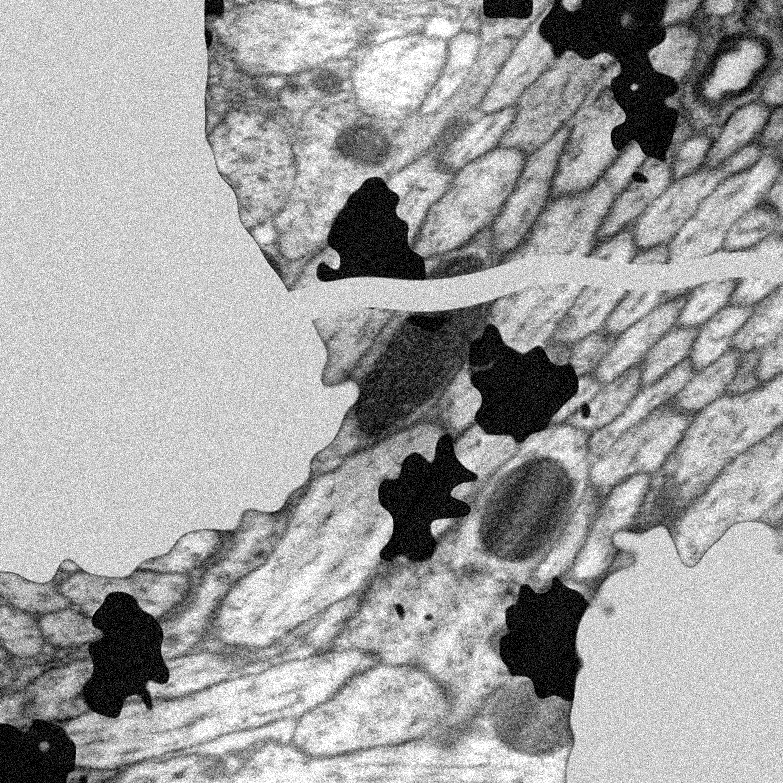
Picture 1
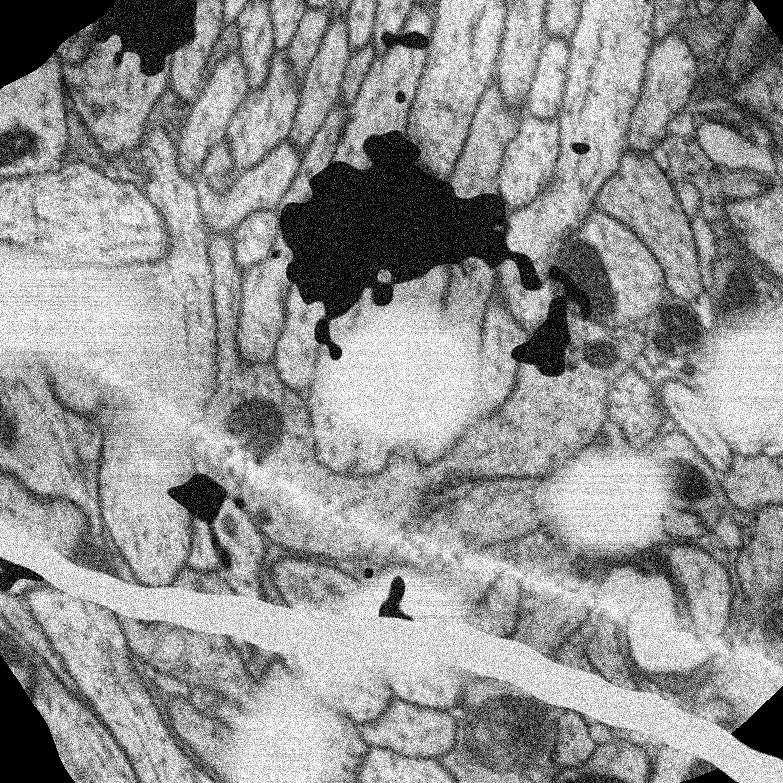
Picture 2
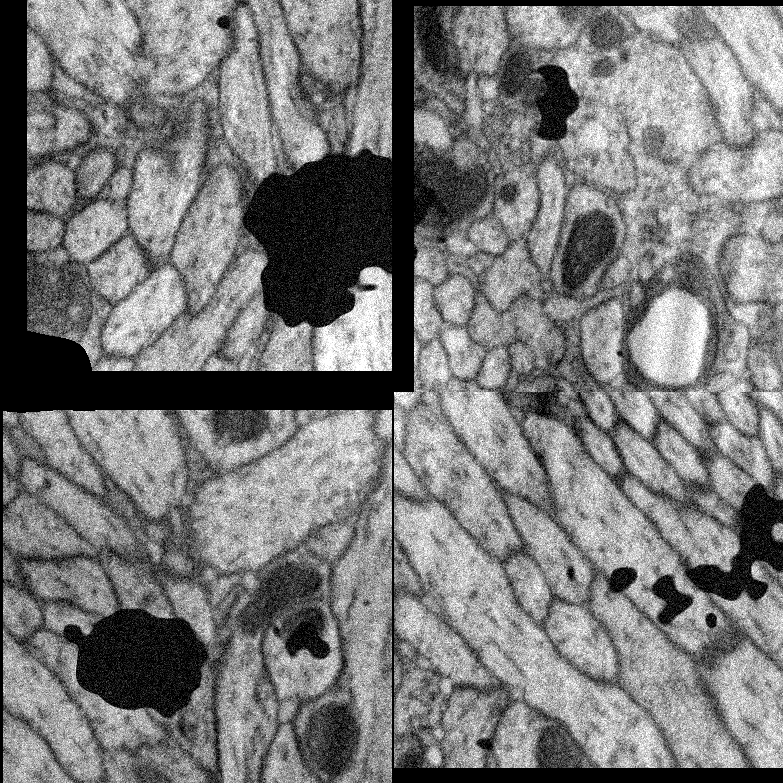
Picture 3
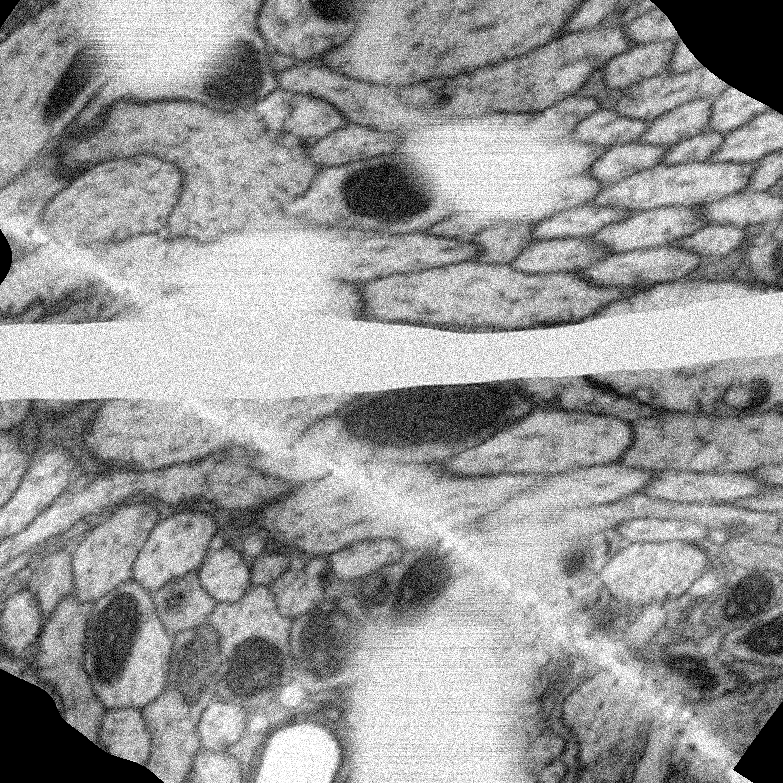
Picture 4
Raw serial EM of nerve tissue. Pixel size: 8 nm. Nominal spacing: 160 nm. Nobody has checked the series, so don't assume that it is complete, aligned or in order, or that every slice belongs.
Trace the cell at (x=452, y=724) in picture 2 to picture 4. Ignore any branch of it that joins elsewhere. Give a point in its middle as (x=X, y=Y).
(x=184, y=605)

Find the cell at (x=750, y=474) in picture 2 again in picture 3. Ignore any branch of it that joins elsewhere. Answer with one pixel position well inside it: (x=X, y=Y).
(x=512, y=273)

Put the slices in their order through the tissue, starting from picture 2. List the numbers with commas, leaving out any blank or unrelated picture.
2, 3, 1, 4

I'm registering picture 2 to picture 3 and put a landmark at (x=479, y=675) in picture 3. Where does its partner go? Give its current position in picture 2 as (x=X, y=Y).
(x=626, y=154)

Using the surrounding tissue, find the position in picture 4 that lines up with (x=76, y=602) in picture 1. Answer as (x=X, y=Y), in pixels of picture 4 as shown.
(x=69, y=575)

